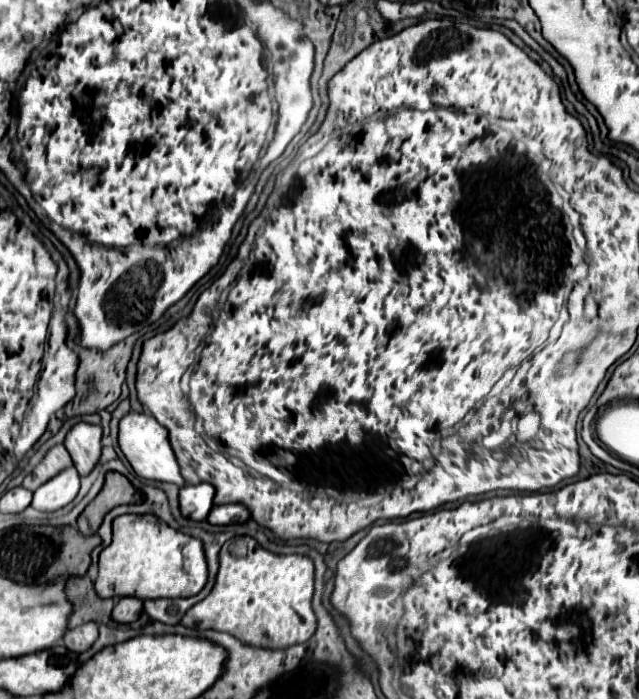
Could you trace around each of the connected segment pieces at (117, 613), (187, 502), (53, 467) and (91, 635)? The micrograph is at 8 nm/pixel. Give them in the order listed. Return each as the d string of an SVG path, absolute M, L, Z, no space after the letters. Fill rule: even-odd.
M121 598L115 604L111 618L119 624L131 624L139 618L141 610L143 610L143 602L139 602L139 598Z
M185 484L179 492L181 502L181 514L189 520L201 522L207 518L209 510L213 508L213 492L215 488L211 484Z
M57 444L57 446L53 446L45 454L45 458L35 466L35 470L29 476L25 476L23 488L27 488L27 490L33 492L41 484L45 484L47 480L51 480L53 476L57 476L61 470L65 470L69 466L73 466L73 464L71 464L71 458L69 458L65 446L63 444Z
M87 622L87 624L81 624L73 630L69 630L65 636L63 636L63 642L67 646L67 650L71 652L85 652L91 648L91 644L97 640L99 636L99 626L95 622Z

